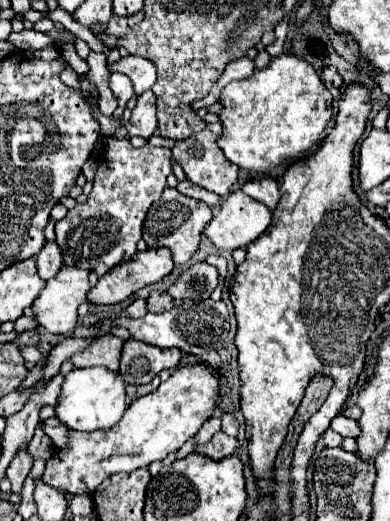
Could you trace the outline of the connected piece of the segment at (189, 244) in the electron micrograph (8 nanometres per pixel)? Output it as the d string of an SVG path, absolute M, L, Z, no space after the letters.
M165 187L163 195L149 207L143 223L143 239L149 249L167 247L173 253L175 263L187 263L201 243L203 227L211 221L211 207L203 201L181 195L173 187Z

